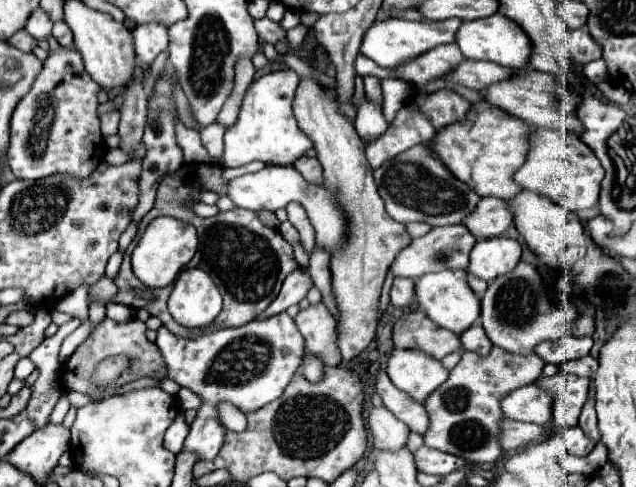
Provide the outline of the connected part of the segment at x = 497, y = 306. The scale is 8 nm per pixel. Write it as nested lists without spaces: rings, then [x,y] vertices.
[[[519,261],[513,271],[491,281],[485,297],[481,299],[481,323],[487,337],[493,345],[513,355],[529,355],[539,343],[561,339],[569,333],[573,321],[583,315],[583,311],[575,305],[559,307],[557,303],[551,303],[551,293],[539,271],[531,263],[523,263],[525,261]]]

